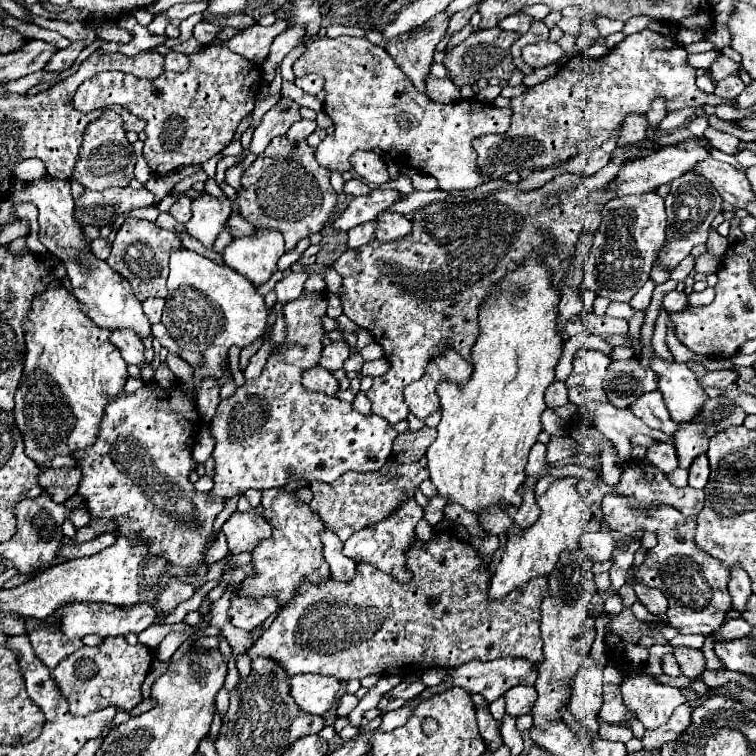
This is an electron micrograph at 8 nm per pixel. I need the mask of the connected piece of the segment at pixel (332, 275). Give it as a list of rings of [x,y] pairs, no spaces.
[[[332,269],[332,271],[326,271],[324,273],[324,279],[326,279],[326,289],[334,295],[340,297],[340,289],[342,289],[342,277]]]

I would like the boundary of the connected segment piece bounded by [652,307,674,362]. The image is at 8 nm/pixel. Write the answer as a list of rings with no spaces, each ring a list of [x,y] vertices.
[[[662,307],[659,316],[655,323],[655,329],[653,332],[652,344],[655,354],[666,361],[673,361],[674,358],[666,344],[667,334],[667,318],[669,313]]]

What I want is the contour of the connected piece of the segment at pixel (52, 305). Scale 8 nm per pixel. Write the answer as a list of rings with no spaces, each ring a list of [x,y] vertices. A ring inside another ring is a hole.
[[[48,289],[32,303],[30,315],[24,321],[26,329],[26,361],[20,387],[16,391],[14,417],[24,437],[26,455],[38,465],[52,461],[56,455],[70,455],[96,443],[104,407],[122,393],[128,381],[128,365],[120,351],[108,341],[110,331],[98,327],[84,311],[82,305],[66,289]]]

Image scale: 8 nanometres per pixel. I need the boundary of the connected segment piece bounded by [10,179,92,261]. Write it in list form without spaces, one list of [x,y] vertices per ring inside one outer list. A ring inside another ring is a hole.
[[[42,179],[42,181],[34,181],[28,183],[26,187],[20,187],[18,183],[14,185],[14,191],[10,193],[10,201],[12,203],[20,203],[20,201],[30,201],[38,207],[38,235],[42,245],[56,255],[60,261],[72,259],[72,261],[80,261],[82,255],[92,253],[90,249],[90,241],[84,235],[82,225],[74,219],[74,199],[70,193],[70,183],[68,181],[60,181],[60,179]]]

